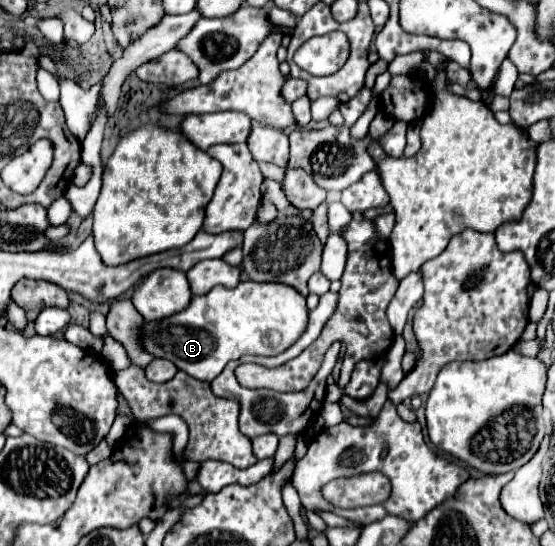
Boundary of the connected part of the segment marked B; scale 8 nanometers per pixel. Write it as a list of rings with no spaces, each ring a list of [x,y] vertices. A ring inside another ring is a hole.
[[[243,280],[237,288],[217,286],[205,296],[195,296],[191,304],[161,322],[145,322],[145,350],[155,358],[171,360],[179,370],[197,380],[211,382],[231,360],[245,354],[277,356],[285,352],[305,332],[309,310],[305,296],[281,282]]]

